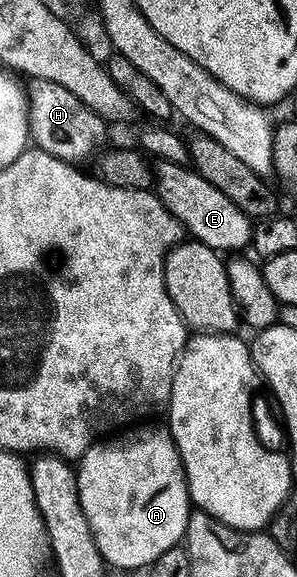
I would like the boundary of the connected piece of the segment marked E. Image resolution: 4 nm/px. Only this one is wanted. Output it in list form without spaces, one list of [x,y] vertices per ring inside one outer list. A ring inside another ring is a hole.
[[[155,160],[152,165],[152,185],[164,207],[174,218],[182,224],[183,230],[193,240],[215,251],[222,249],[242,249],[250,245],[250,231],[252,218],[228,195],[216,191],[208,179],[198,174],[197,169],[178,165],[175,162]]]

